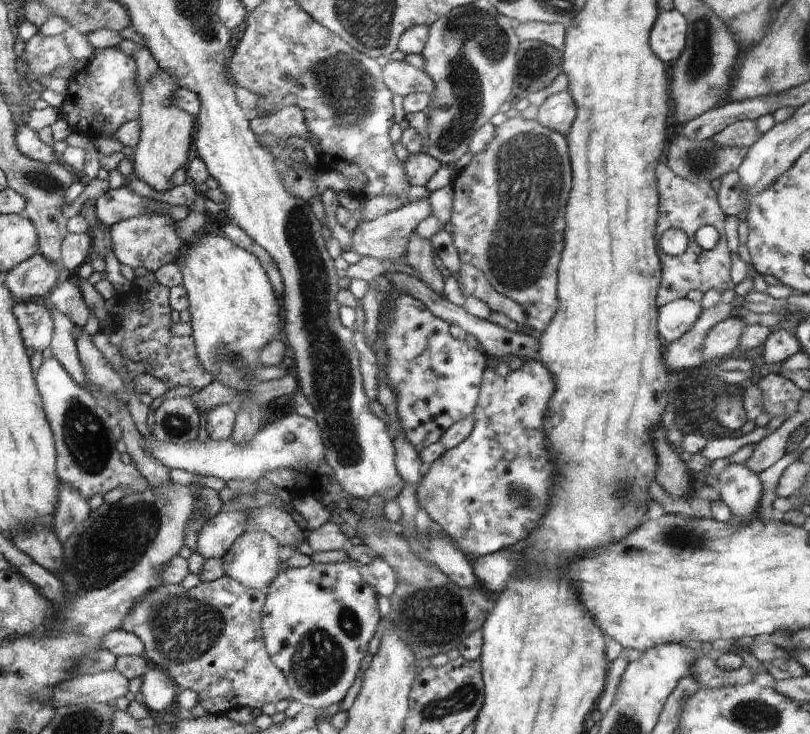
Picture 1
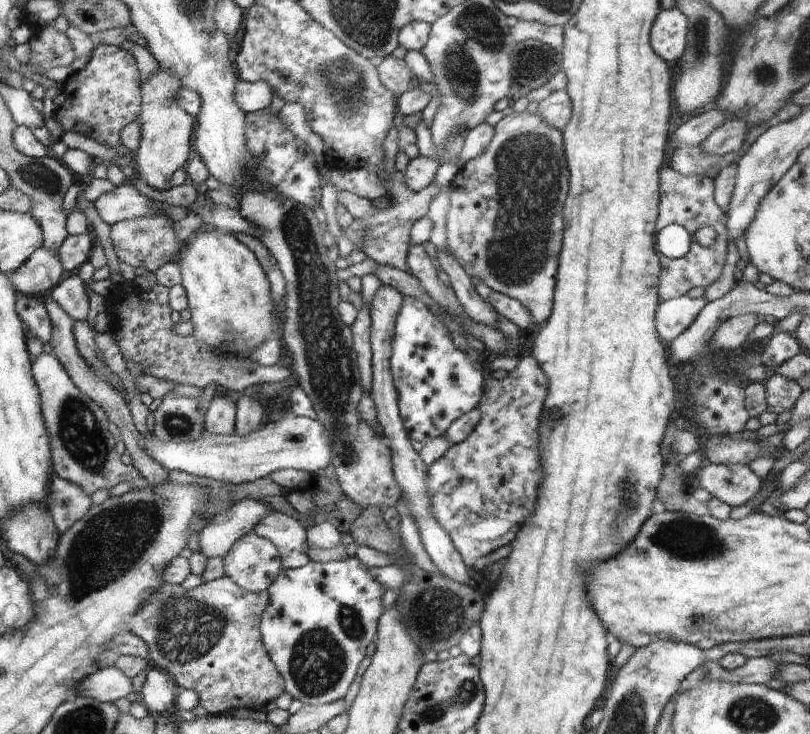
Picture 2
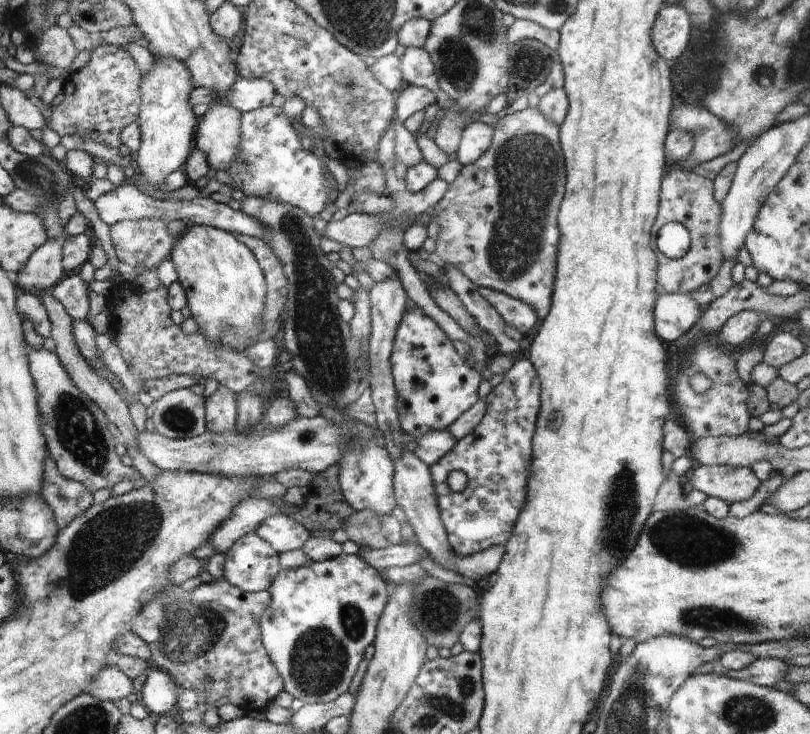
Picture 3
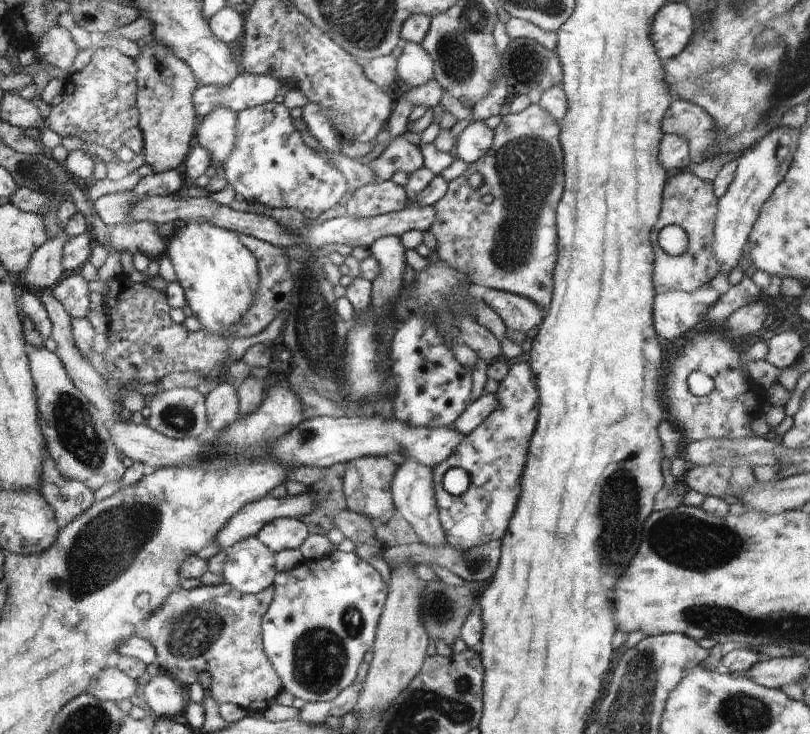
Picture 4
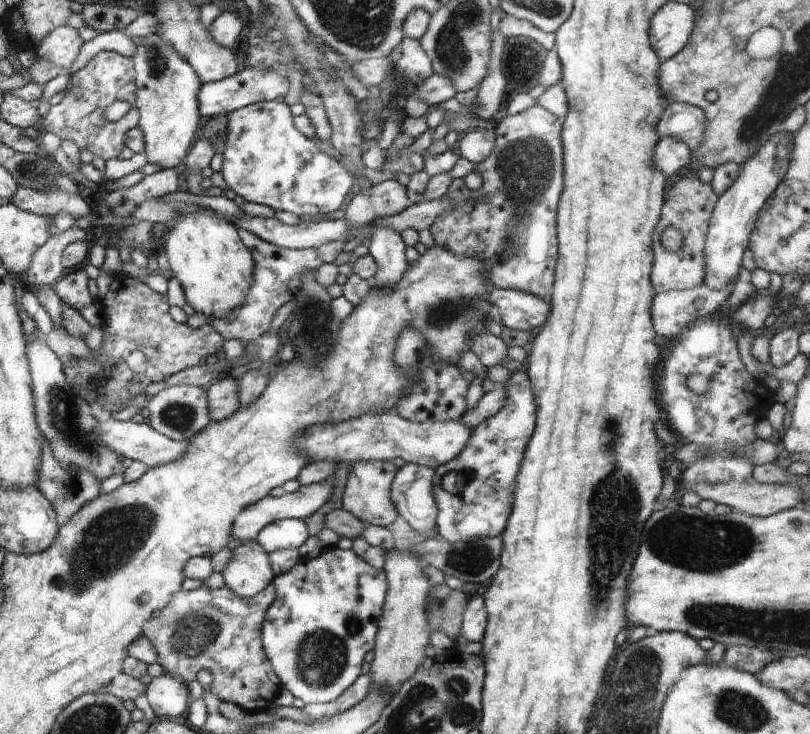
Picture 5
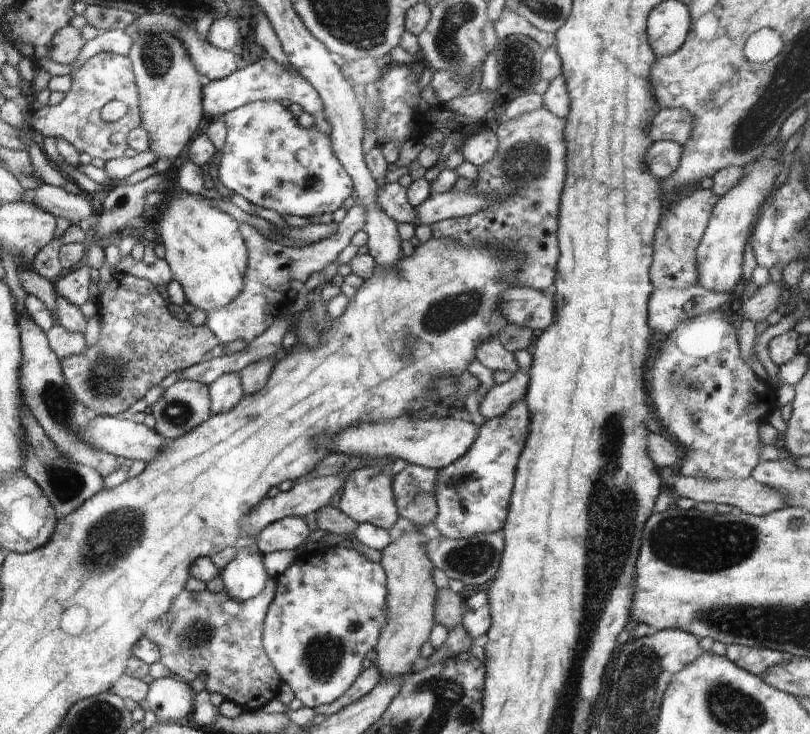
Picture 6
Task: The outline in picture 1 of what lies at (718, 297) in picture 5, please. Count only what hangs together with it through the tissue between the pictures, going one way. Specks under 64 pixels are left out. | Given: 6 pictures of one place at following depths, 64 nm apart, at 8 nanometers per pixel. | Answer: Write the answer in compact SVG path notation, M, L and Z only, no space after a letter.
M687 298L657 307L657 331L663 343L669 345L680 340L700 318L702 309L701 301L695 302Z

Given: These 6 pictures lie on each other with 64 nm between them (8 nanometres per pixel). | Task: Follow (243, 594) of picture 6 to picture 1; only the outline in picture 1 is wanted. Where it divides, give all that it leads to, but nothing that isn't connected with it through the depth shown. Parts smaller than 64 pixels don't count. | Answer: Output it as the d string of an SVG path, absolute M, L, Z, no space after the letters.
M245 531L222 558L225 575L242 586L266 591L282 566L278 546L269 534Z

